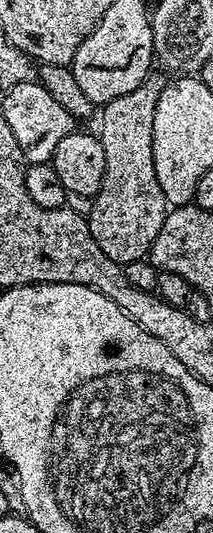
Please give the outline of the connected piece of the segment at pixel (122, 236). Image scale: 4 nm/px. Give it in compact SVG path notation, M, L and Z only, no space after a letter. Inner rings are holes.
M153 68L138 89L116 97L101 108L98 138L106 156L106 173L99 193L93 196L87 220L91 236L102 253L120 266L145 258L151 252L154 238L158 237L170 210L158 184L153 157L154 111L169 81L167 70Z

